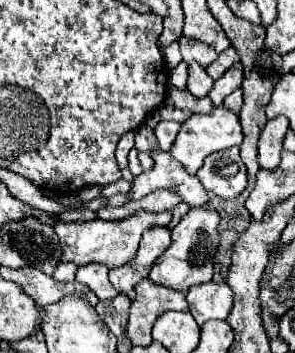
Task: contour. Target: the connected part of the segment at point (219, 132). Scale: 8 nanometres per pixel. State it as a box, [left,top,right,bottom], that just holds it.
[170,107,242,175]

